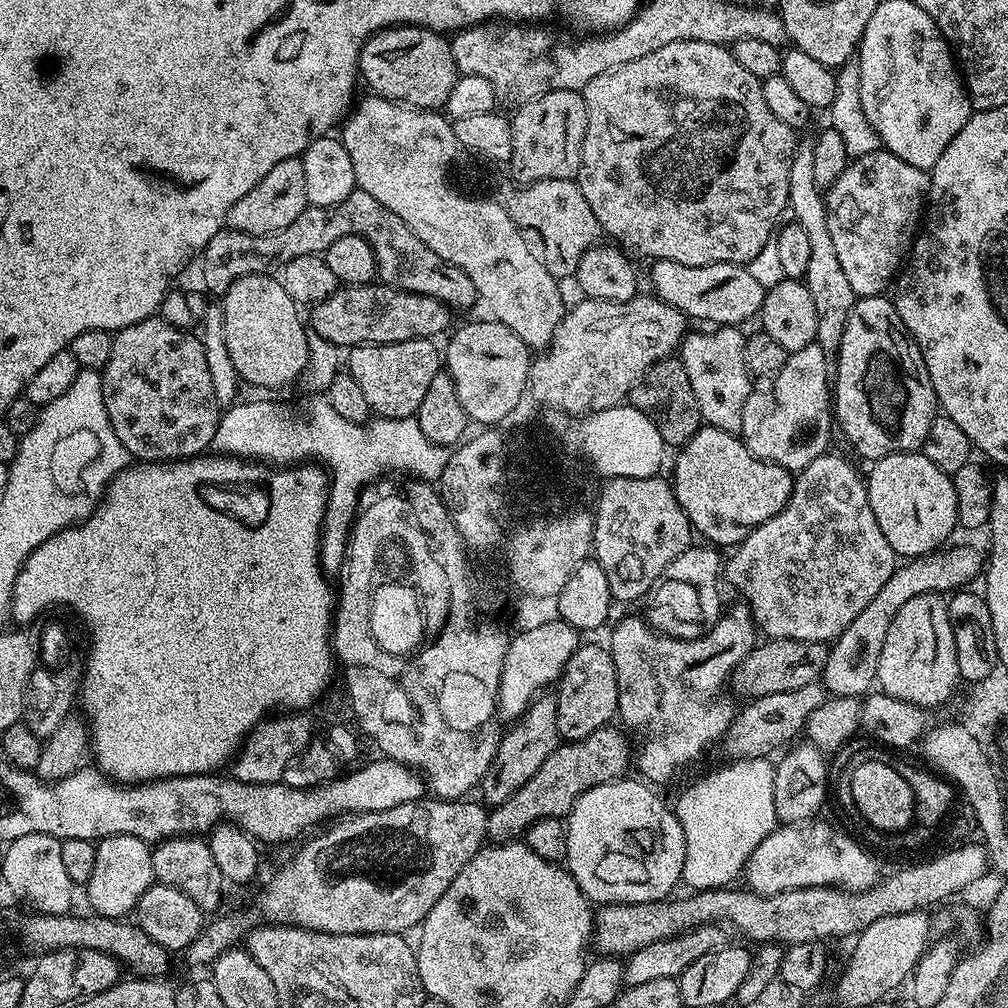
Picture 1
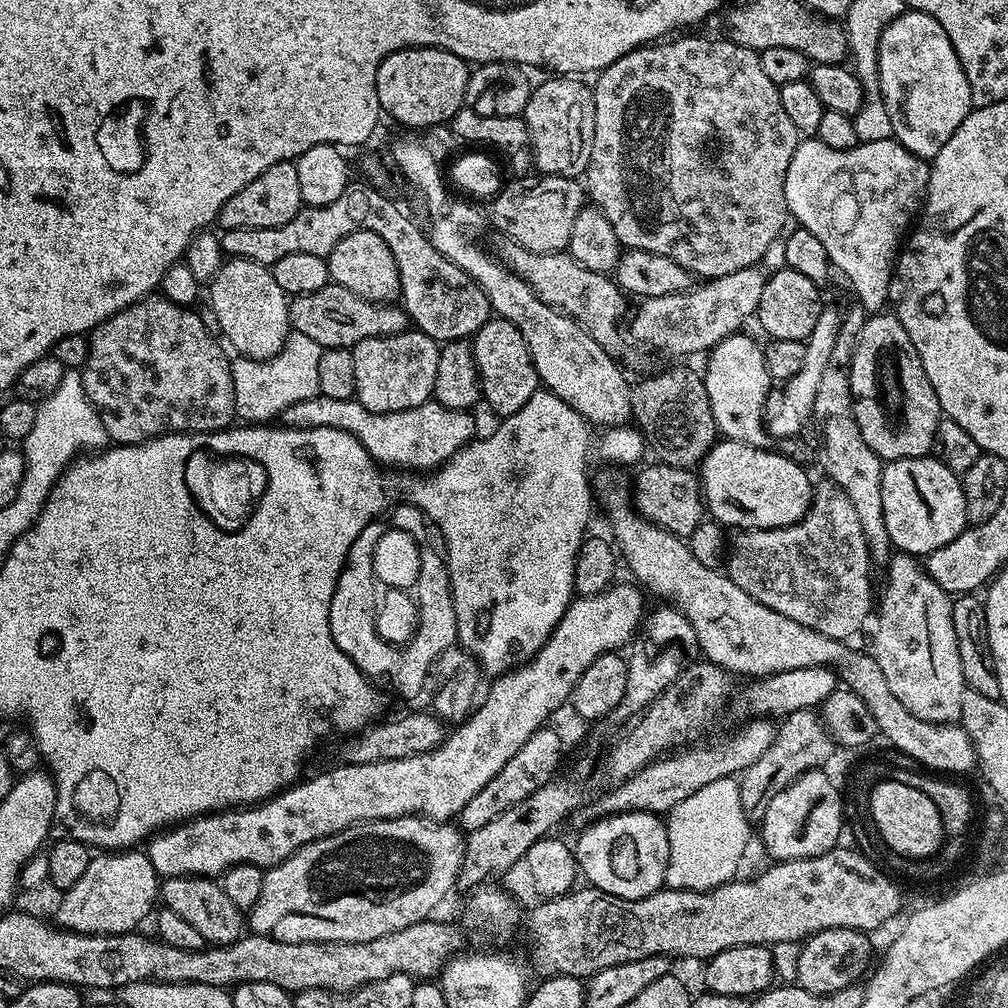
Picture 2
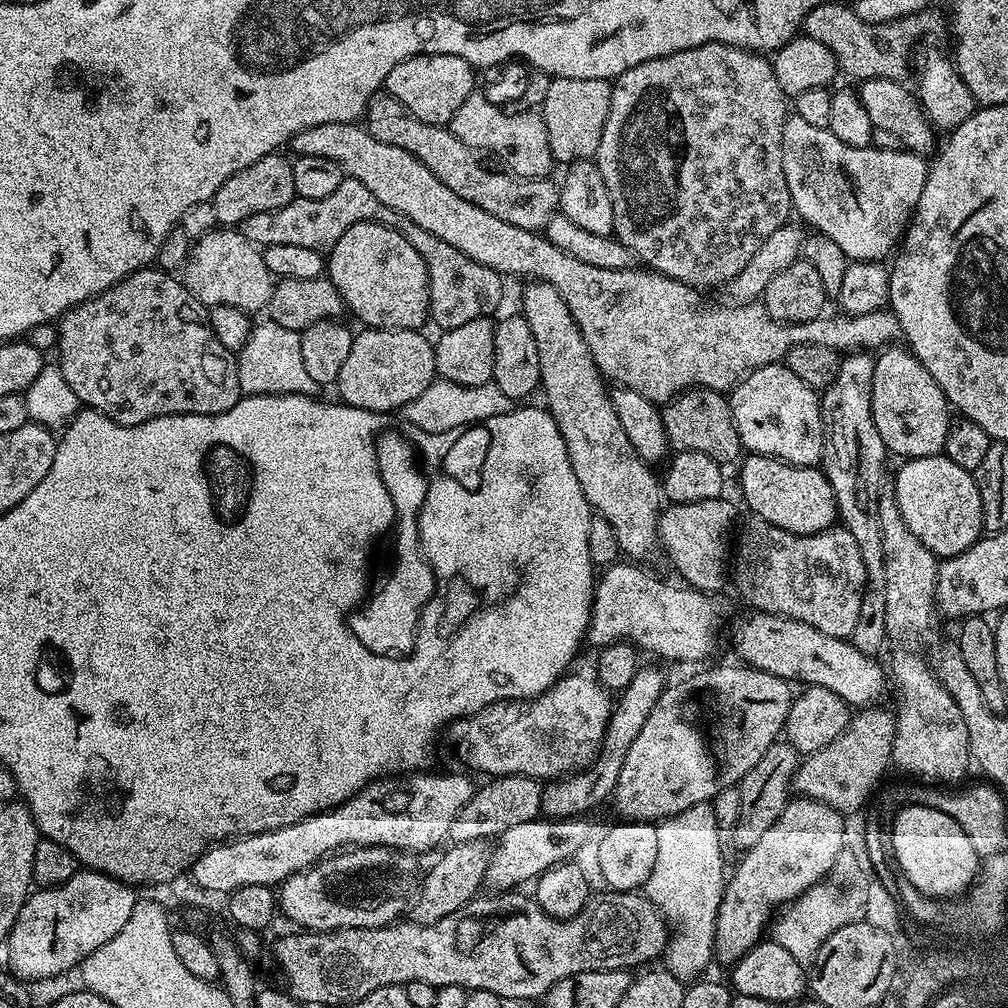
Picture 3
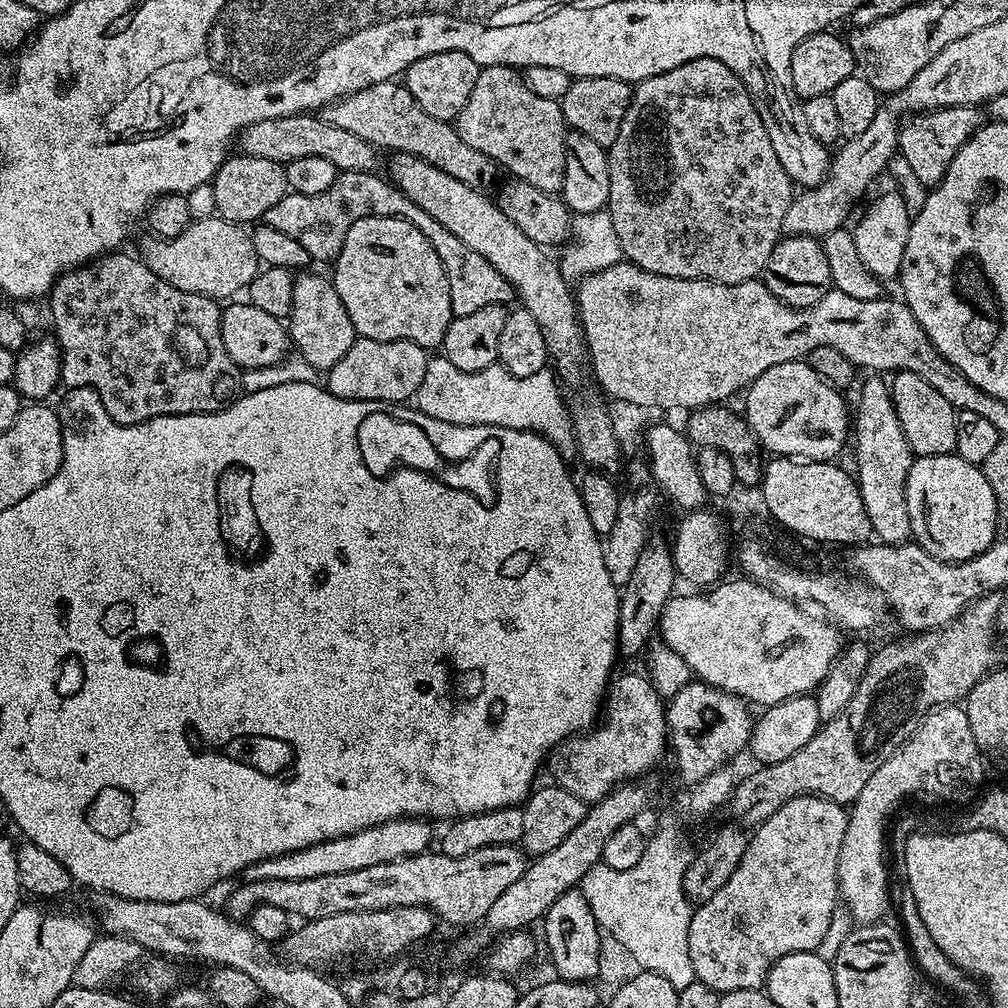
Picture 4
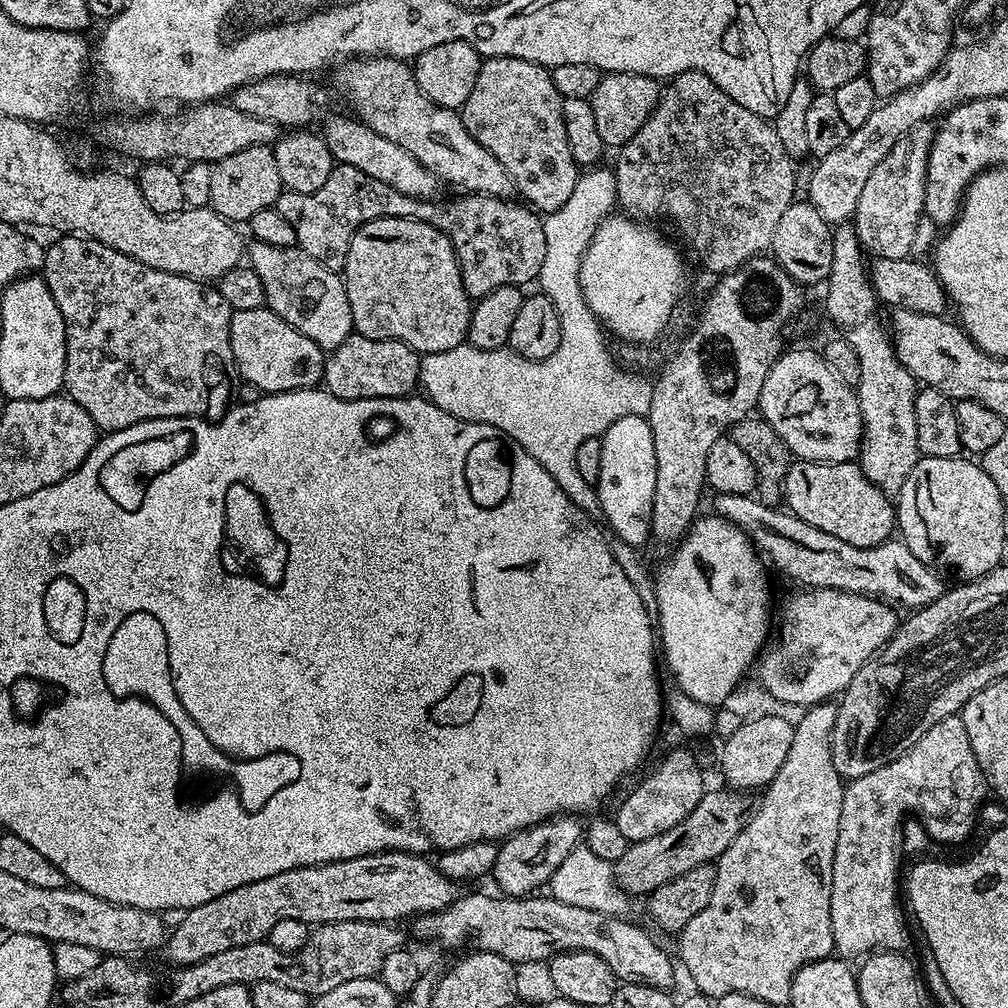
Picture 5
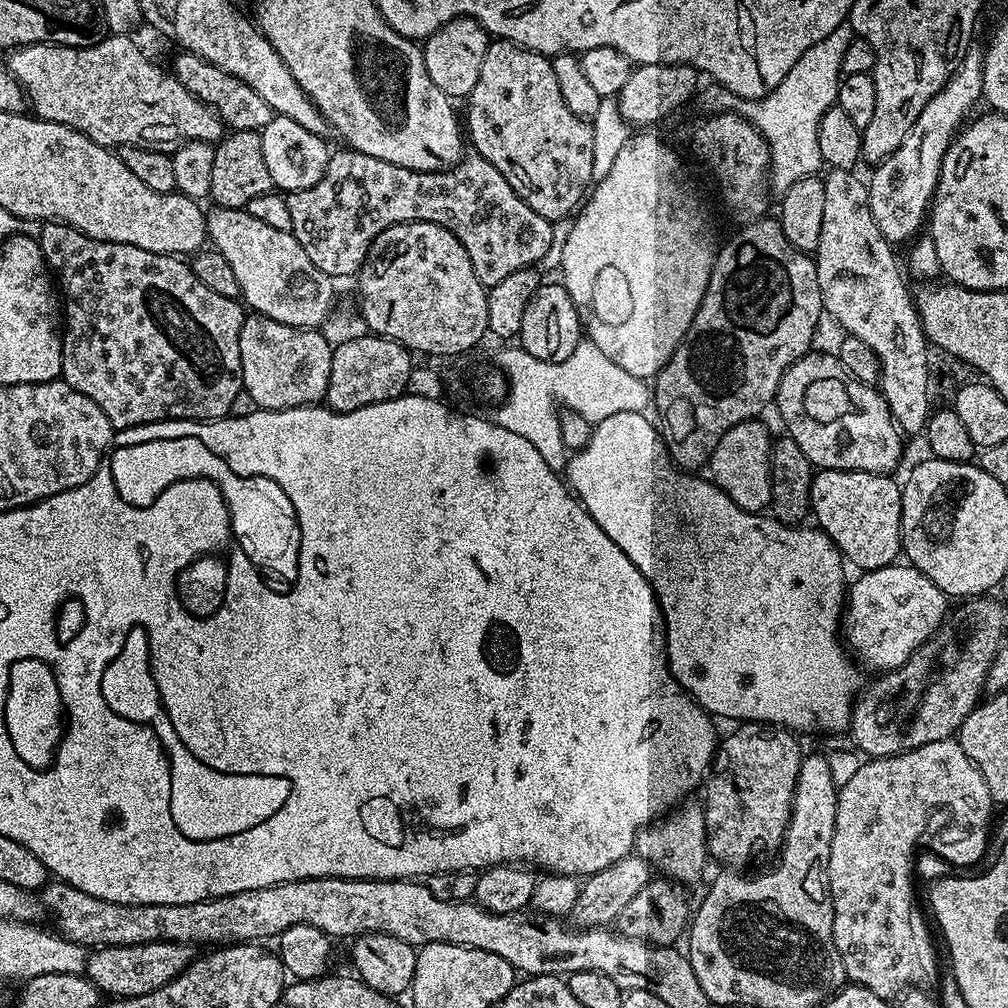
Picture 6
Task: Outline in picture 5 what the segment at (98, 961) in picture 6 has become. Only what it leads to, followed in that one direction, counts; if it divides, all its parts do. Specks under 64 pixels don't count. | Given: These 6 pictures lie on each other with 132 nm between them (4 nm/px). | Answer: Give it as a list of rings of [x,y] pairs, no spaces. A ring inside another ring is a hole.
[[[378,852],[375,856],[363,856],[362,858],[350,858],[349,860],[339,860],[333,864],[318,864],[314,868],[295,868],[294,870],[282,870],[282,874],[270,874],[270,878],[262,878],[258,882],[250,882],[246,886],[238,886],[238,890],[230,890],[210,902],[206,902],[197,908],[187,909],[184,921],[176,929],[169,931],[166,936],[166,943],[163,945],[162,952],[168,955],[169,965],[179,966],[181,964],[193,964],[202,962],[214,954],[222,954],[222,950],[230,950],[234,946],[246,946],[250,942],[258,942],[267,938],[270,930],[274,930],[277,922],[283,922],[286,918],[294,918],[298,922],[309,926],[319,926],[322,924],[333,924],[343,920],[379,920],[381,922],[401,922],[400,920],[415,917],[417,914],[425,912],[437,912],[446,906],[450,906],[456,901],[458,895],[457,881],[446,878],[438,871],[435,863],[427,855],[414,852]]]

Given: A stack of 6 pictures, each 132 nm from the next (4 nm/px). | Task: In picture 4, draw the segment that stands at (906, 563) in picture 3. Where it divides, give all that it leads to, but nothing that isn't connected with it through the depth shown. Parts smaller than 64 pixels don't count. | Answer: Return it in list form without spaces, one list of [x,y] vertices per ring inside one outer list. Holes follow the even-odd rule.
[[[876,374],[869,377],[864,385],[859,385],[860,401],[856,408],[854,404],[856,485],[860,487],[862,506],[866,506],[875,539],[881,544],[907,544],[913,535],[906,506],[906,478],[910,474],[914,454],[906,442],[906,434],[902,434],[889,381]]]

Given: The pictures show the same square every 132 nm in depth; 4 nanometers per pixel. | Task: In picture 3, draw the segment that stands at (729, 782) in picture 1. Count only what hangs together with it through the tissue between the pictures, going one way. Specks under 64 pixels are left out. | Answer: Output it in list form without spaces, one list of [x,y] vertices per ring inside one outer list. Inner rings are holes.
[[[696,804],[690,810],[670,816],[656,824],[656,849],[658,858],[654,858],[654,870],[650,878],[642,885],[643,895],[658,909],[661,916],[670,925],[668,947],[664,949],[663,959],[668,960],[667,971],[681,978],[695,977],[708,963],[714,960],[716,943],[716,919],[718,906],[724,897],[726,870],[724,872],[724,852],[720,849],[722,829],[716,824],[713,809],[708,804]]]

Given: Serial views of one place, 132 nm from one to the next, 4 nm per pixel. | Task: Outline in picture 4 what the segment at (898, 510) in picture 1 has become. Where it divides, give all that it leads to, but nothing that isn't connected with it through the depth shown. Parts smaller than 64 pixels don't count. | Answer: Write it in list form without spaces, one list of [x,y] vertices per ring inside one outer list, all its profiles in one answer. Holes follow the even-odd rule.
[[[955,454],[916,456],[913,459],[910,474],[906,478],[906,506],[915,543],[934,558],[947,560],[949,564],[961,564],[964,560],[982,554],[998,539],[994,490],[990,490],[990,482],[986,482],[983,467],[966,462]]]

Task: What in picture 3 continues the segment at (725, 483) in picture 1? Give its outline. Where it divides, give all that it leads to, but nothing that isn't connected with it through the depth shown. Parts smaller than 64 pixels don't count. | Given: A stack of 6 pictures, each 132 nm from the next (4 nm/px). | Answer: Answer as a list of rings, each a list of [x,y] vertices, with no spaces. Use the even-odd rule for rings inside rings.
[[[755,454],[745,455],[740,466],[740,492],[753,517],[796,535],[814,535],[837,523],[834,490],[819,467],[785,464],[773,456]]]

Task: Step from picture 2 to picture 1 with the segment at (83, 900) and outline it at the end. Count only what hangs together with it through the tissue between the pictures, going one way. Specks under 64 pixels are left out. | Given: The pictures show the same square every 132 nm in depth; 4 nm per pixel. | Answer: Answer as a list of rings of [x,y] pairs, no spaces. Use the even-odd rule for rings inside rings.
[[[108,836],[96,844],[94,874],[86,885],[91,911],[97,916],[124,918],[135,909],[154,882],[151,868],[152,848],[144,840],[133,836]]]

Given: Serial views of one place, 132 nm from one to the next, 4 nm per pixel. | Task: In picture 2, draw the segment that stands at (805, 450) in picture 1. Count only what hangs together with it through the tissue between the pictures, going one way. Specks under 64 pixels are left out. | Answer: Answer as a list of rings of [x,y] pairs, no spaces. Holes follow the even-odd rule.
[[[828,306],[821,307],[818,322],[814,322],[814,330],[806,341],[808,349],[806,350],[806,362],[802,362],[802,370],[798,370],[798,374],[794,374],[794,378],[783,381],[781,388],[784,389],[780,393],[777,391],[766,405],[766,427],[769,437],[780,440],[796,438],[801,435],[799,432],[807,424],[809,427],[814,398],[818,395],[818,385],[822,383],[822,373],[826,370],[826,361],[830,359],[830,353],[834,350],[834,338],[838,338],[841,319],[839,311],[836,313]]]

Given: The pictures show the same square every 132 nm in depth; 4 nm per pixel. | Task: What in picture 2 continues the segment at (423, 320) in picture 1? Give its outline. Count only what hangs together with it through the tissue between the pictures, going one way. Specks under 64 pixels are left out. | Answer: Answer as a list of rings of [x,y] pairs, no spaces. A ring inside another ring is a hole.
[[[331,282],[322,286],[322,290],[314,290],[314,294],[291,297],[288,302],[288,323],[291,331],[314,338],[314,342],[318,342],[324,350],[351,350],[366,338],[393,336],[410,328],[408,314],[399,303],[375,304],[366,298],[358,298],[358,294],[346,290],[346,286]]]

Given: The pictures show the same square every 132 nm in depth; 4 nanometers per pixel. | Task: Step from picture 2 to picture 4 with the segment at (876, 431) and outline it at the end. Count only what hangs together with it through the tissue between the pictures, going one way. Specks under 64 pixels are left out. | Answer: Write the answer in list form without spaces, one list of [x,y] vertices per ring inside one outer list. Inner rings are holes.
[[[899,371],[895,373],[891,377],[890,387],[894,410],[898,414],[898,422],[902,426],[902,434],[906,434],[906,442],[910,446],[912,453],[916,456],[953,455],[958,442],[957,409],[952,408],[950,402],[946,402],[946,398],[942,398],[942,394],[938,394],[938,390],[934,390],[934,386],[930,386],[930,382],[926,382],[926,378],[918,378],[918,374],[913,372]]]

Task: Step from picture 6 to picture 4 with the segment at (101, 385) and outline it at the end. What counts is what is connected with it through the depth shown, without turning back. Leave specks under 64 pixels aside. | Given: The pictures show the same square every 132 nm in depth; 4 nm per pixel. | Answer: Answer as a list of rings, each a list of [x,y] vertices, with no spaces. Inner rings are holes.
[[[113,250],[99,258],[93,259],[78,268],[61,272],[56,283],[52,285],[50,301],[52,300],[52,324],[56,327],[54,339],[60,345],[60,379],[68,388],[92,388],[102,398],[102,406],[106,406],[106,414],[115,424],[144,424],[159,416],[189,416],[203,412],[220,412],[237,399],[241,391],[241,369],[226,354],[226,346],[222,346],[220,337],[221,305],[213,297],[202,294],[190,294],[186,290],[178,290],[178,286],[170,286],[154,270],[147,268],[143,260],[135,255],[127,256],[124,250]]]

